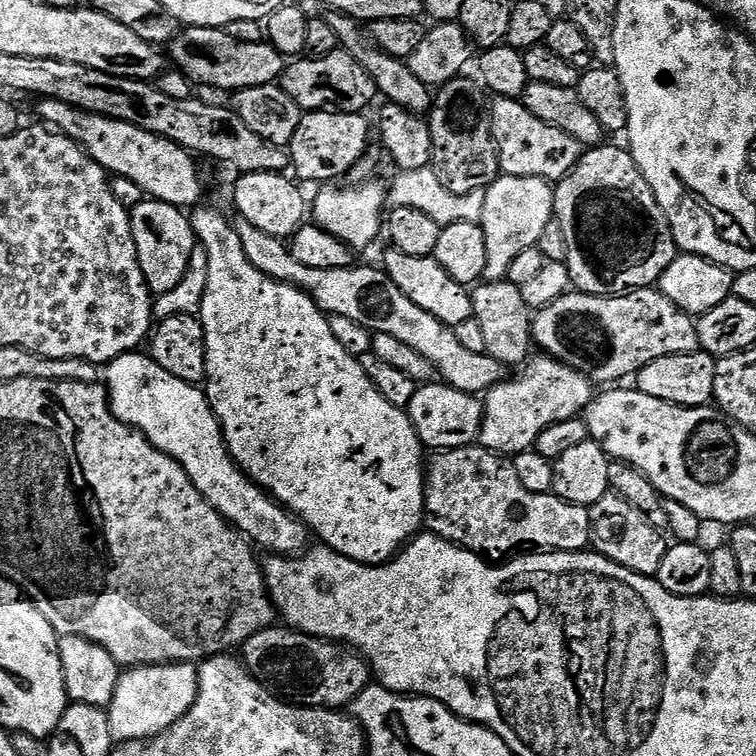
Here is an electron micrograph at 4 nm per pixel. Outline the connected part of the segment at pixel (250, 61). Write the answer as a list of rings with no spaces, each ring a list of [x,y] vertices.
[[[185,27],[170,45],[170,60],[177,69],[185,72],[193,85],[205,84],[208,88],[225,88],[228,94],[235,94],[241,88],[266,86],[277,83],[286,67],[286,58],[270,43],[238,42],[230,38],[223,28]]]

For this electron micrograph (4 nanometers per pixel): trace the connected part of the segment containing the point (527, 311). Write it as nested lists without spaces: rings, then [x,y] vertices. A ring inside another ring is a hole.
[[[508,279],[480,282],[471,289],[472,315],[482,326],[486,341],[486,355],[505,366],[523,365],[534,348],[532,339],[533,309],[526,306],[522,290]],[[529,351],[529,352],[528,352]]]

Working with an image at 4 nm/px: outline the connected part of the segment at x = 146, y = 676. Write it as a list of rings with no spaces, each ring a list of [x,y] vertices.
[[[195,663],[149,664],[147,668],[121,671],[114,698],[107,713],[113,737],[120,742],[147,742],[162,734],[194,706],[198,694],[198,668]]]

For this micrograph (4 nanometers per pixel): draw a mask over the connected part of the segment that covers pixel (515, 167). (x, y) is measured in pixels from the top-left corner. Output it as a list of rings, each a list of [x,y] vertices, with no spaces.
[[[505,96],[495,97],[490,104],[492,133],[496,147],[500,149],[500,171],[506,176],[518,178],[542,178],[558,182],[574,170],[582,155],[582,146],[566,130],[534,118],[530,110],[519,99],[511,100]]]

